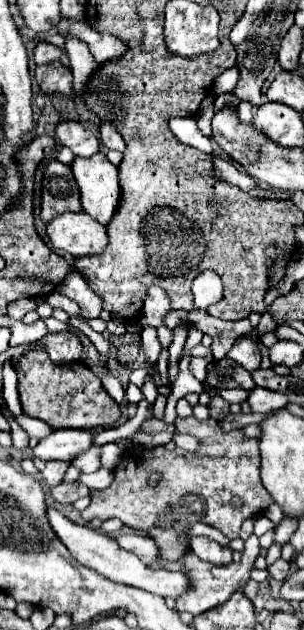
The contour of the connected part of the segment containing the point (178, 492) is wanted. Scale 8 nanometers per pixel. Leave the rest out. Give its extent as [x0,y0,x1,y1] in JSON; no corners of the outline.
[80,417,272,563]

